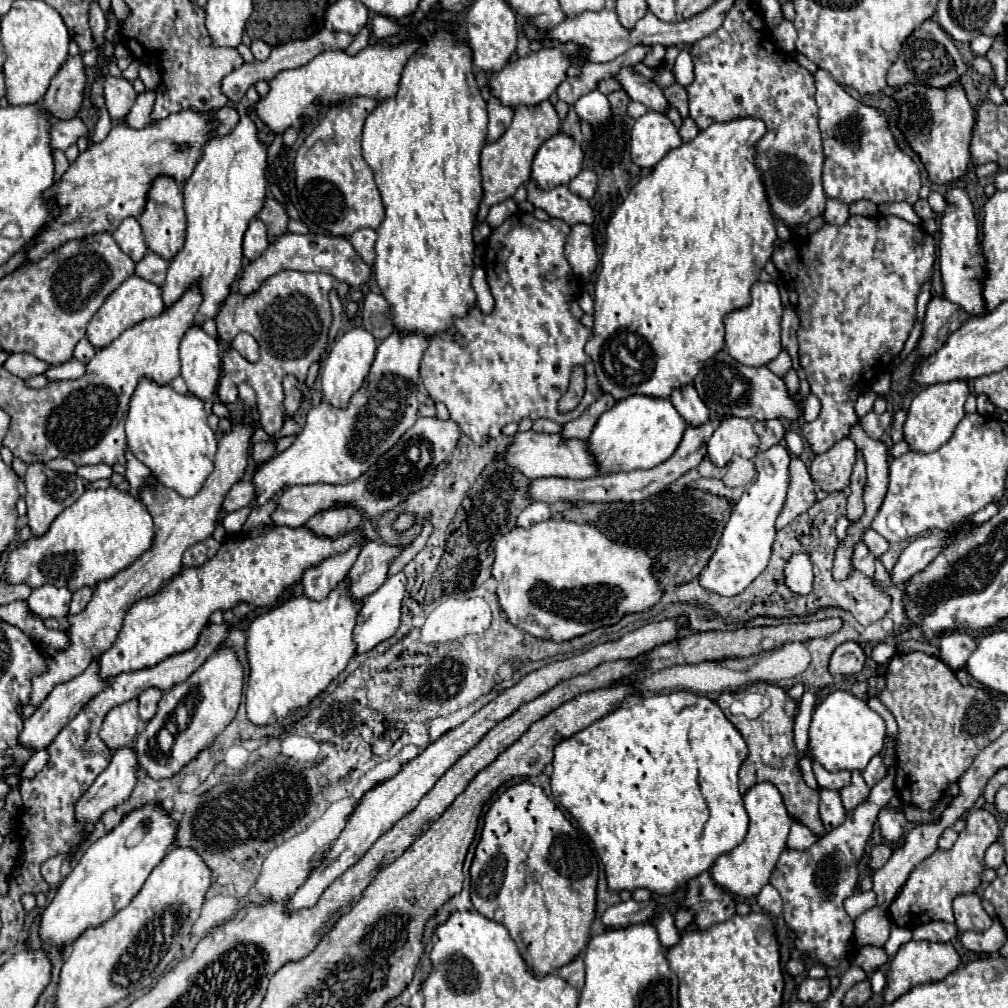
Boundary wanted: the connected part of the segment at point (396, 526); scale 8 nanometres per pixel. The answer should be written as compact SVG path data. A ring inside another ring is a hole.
M401 512L401 514L395 518L395 522L391 524L391 528L393 528L395 532L405 532L405 530L409 530L409 528L413 526L413 520L415 520L415 516L413 516L413 514Z

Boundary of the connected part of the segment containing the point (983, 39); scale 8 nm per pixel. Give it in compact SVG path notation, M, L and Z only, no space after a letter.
M977 36L971 42L971 52L975 56L985 56L985 52L991 48L991 44L993 44L993 38L989 38L989 36Z

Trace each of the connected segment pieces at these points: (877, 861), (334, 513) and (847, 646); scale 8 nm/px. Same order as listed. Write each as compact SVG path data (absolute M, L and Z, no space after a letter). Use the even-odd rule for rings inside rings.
M881 844L881 846L875 846L873 850L871 850L871 860L869 860L869 868L871 870L877 870L877 868L881 868L887 860L889 860L889 856L893 854L893 850L887 846L887 844Z
M345 504L345 506L333 506L333 508L327 508L323 512L317 512L309 522L307 526L319 534L319 536L337 536L337 534L343 534L347 530L347 522L349 518L355 514L355 506L351 504Z
M845 642L835 648L831 662L829 662L829 672L831 674L857 674L863 664L865 664L865 650L857 642Z

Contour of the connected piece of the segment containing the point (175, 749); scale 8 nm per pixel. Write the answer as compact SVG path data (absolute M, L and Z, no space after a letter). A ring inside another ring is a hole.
M219 648L185 682L163 692L155 718L147 722L145 730L139 732L135 744L131 746L137 754L137 770L147 772L147 776L153 780L163 780L179 774L181 768L191 762L201 750L209 748L225 730L225 726L235 718L241 702L241 688L243 668L237 656L229 648ZM161 728L167 728L175 738L169 752L157 746L157 734Z

